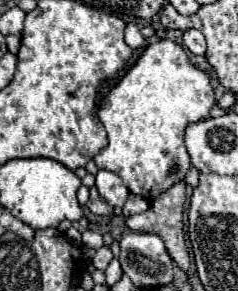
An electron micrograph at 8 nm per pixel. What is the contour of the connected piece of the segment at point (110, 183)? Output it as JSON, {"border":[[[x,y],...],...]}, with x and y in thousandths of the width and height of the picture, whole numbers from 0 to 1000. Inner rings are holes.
{"border":[[[420,584],[403,598],[403,646],[420,660],[420,680],[454,694],[462,708],[521,708],[546,667],[529,660],[529,639],[513,632],[513,619],[479,591],[454,591],[454,584]]]}

